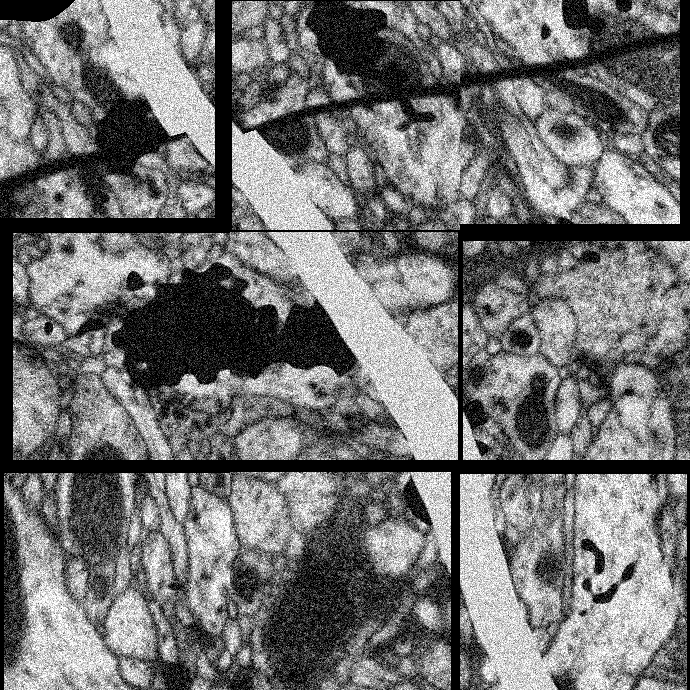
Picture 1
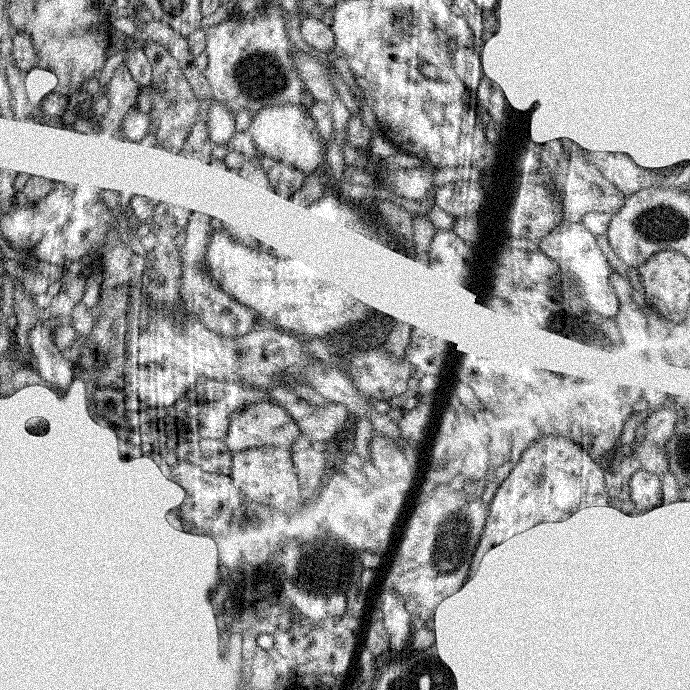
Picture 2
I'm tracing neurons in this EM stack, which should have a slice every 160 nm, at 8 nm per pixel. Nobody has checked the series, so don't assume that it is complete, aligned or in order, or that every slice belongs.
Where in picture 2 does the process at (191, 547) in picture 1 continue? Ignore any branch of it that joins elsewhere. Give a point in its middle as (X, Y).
(205, 499)

